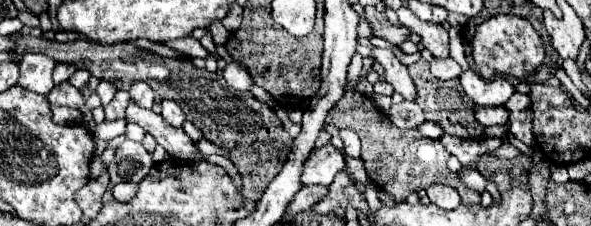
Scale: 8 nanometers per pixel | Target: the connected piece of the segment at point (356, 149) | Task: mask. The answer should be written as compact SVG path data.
M340 130L340 138L344 140L346 156L360 158L360 138L352 130Z

